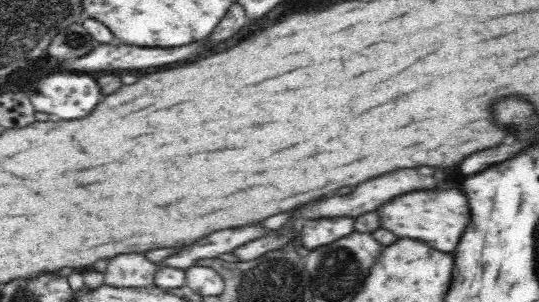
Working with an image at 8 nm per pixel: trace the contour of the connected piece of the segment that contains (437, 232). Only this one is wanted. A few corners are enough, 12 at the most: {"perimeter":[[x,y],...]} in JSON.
{"perimeter":[[411,192],[381,208],[383,228],[455,252],[469,200]]}

